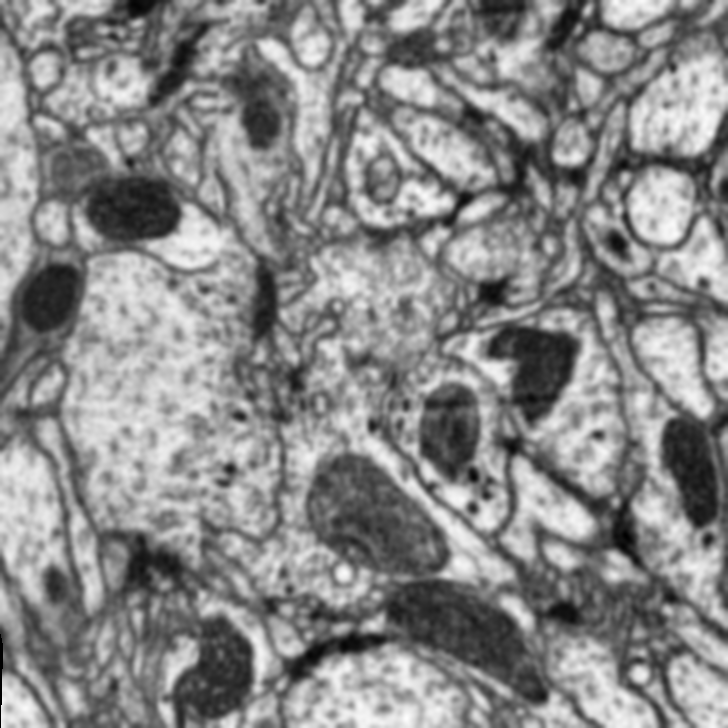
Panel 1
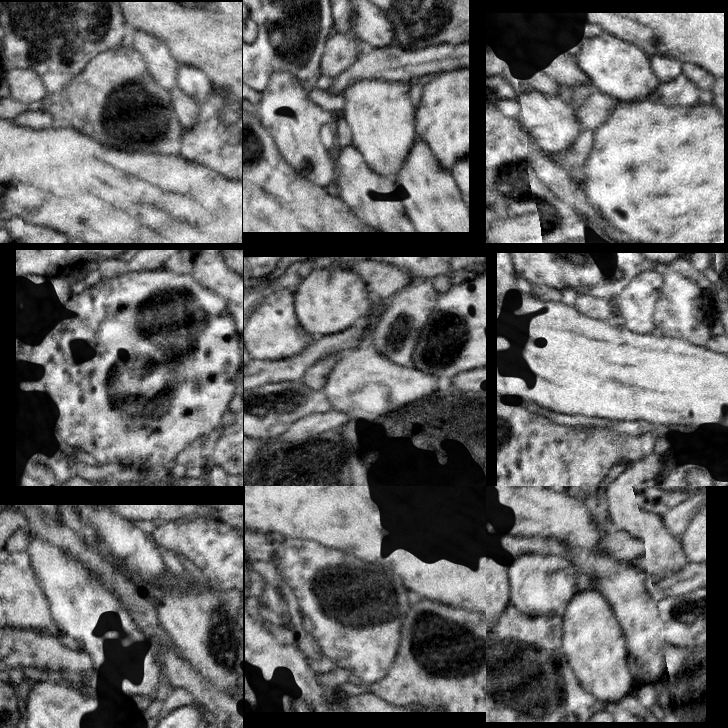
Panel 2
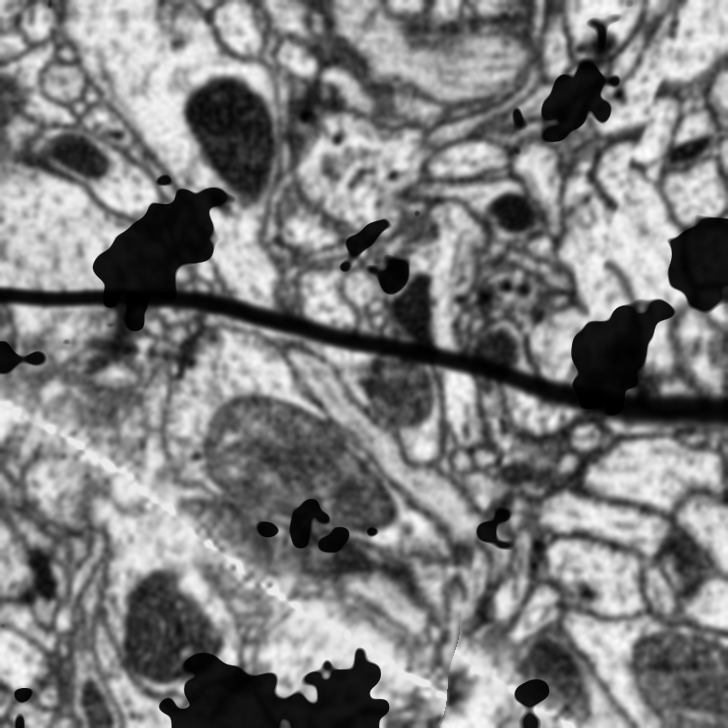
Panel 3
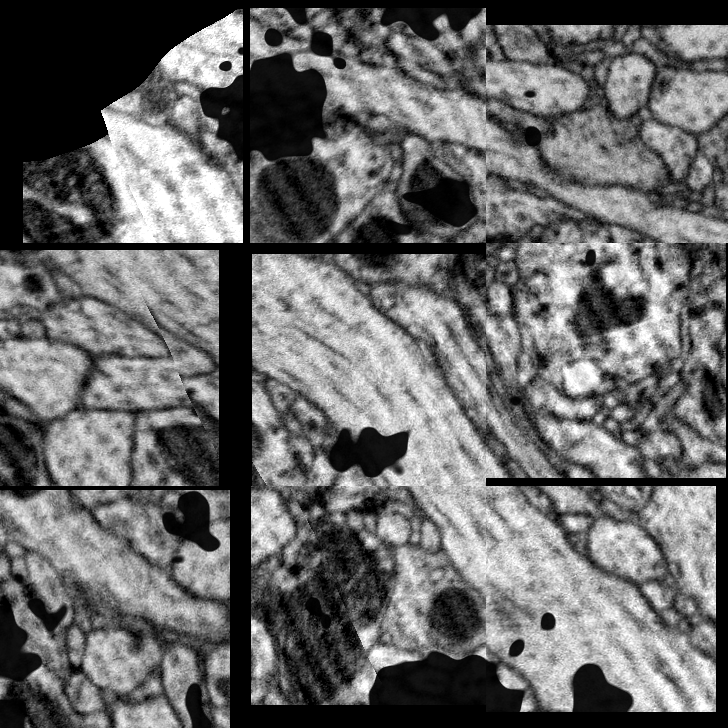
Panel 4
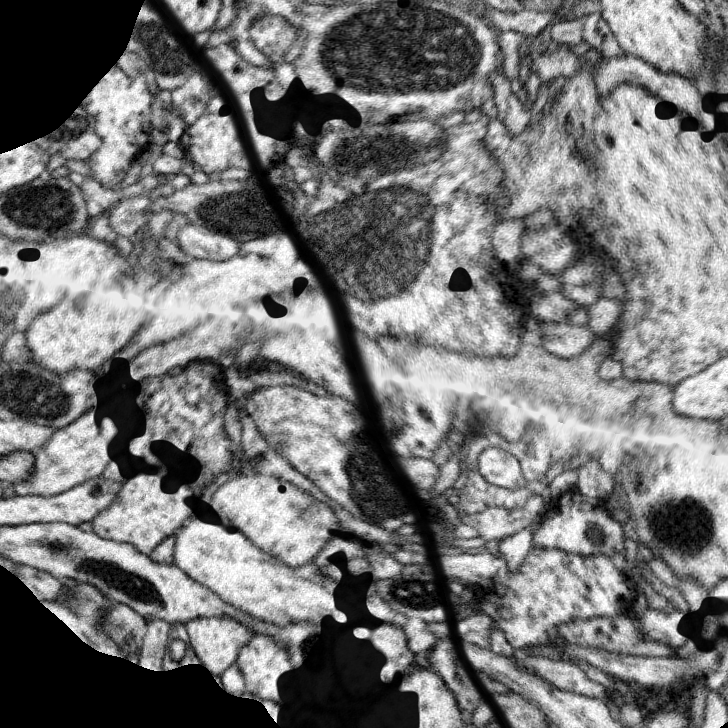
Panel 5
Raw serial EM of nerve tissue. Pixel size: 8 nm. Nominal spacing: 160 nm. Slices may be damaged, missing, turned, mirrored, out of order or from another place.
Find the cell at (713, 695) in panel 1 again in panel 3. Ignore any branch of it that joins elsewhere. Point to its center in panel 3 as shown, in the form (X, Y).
(605, 582)

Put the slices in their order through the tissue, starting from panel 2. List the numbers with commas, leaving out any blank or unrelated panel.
2, 4, 3, 5, 1

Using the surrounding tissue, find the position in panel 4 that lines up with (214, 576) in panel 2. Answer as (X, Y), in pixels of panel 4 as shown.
(500, 195)

